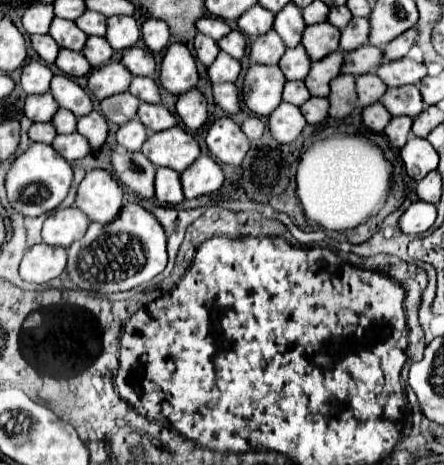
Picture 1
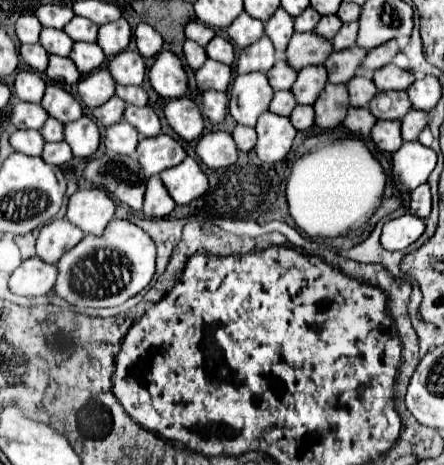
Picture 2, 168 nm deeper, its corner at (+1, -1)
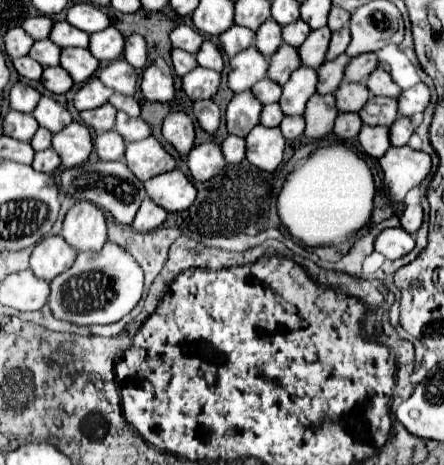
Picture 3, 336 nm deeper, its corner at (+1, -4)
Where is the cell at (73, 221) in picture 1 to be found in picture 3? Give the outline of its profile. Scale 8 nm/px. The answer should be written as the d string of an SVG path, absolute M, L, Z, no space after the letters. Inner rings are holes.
M49 236L33 248L29 266L37 278L51 282L57 274L73 266L75 256L75 250L63 240L63 236Z

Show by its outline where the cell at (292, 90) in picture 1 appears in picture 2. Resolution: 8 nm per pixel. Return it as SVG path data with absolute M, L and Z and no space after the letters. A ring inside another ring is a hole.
M277 91L269 109L277 115L291 115L295 105L297 105L297 101L295 101L295 95L291 91Z

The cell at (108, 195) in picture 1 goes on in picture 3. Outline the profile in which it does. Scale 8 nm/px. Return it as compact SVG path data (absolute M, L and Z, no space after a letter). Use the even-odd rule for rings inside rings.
M77 202L63 220L61 236L75 252L99 252L107 242L107 224L91 202Z

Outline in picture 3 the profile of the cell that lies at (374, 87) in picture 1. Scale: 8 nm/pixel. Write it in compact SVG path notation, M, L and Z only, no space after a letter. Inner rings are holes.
M343 82L335 92L335 102L339 112L359 112L361 106L369 100L369 90L359 82Z

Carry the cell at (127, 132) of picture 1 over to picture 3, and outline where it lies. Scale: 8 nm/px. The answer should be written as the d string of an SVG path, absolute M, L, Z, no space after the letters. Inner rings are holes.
M101 132L95 138L95 152L99 156L99 160L123 160L125 154L125 140L115 132Z

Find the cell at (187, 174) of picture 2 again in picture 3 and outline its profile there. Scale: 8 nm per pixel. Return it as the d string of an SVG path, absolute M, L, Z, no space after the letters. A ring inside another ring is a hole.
M179 168L147 180L145 190L147 196L167 212L187 210L197 196L193 182Z

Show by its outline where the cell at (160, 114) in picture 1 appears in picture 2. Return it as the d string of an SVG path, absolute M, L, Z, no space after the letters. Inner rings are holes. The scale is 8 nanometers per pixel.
M127 105L125 109L125 119L143 135L143 137L155 137L161 133L161 121L157 113L153 111L151 105L137 107L137 105Z

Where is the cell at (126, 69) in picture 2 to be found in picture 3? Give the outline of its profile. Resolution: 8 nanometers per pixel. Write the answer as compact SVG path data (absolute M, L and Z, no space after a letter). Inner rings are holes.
M117 58L101 68L99 78L105 86L125 96L133 96L137 90L137 72L123 58Z

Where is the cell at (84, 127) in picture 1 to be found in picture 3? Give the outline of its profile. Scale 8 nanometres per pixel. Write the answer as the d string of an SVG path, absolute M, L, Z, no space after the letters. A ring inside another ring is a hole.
M71 122L61 132L53 134L51 148L57 150L57 154L61 158L61 166L73 168L89 158L89 154L93 150L91 134L83 124Z

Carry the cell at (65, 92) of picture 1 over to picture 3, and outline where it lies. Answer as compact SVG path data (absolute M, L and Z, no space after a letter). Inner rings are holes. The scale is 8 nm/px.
M41 96L37 108L33 110L33 116L39 122L39 126L51 130L53 134L71 124L71 114L49 96Z

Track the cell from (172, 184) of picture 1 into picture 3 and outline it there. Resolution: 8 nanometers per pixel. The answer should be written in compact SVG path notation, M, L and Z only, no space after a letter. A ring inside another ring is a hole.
M145 198L135 220L133 220L133 224L131 224L131 228L135 232L149 232L149 230L159 228L165 222L165 218L167 218L165 210L157 208L155 202L149 202L149 198Z

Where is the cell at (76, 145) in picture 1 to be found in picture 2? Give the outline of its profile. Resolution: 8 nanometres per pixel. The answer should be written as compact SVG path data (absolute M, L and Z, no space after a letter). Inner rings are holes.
M59 141L59 143L47 143L41 157L43 157L47 163L51 163L51 165L63 165L63 163L67 163L67 161L73 157L73 153L71 153L69 143Z

